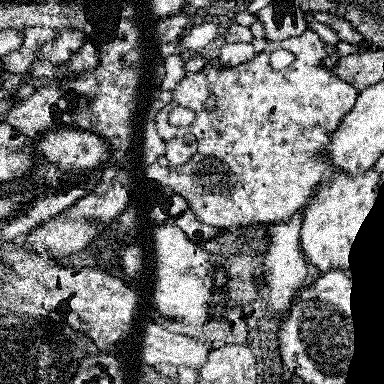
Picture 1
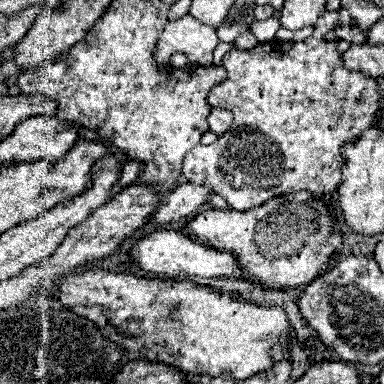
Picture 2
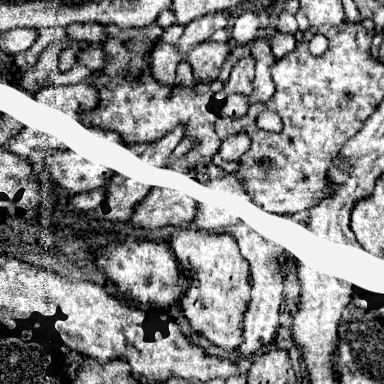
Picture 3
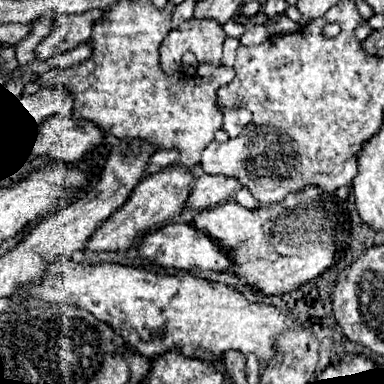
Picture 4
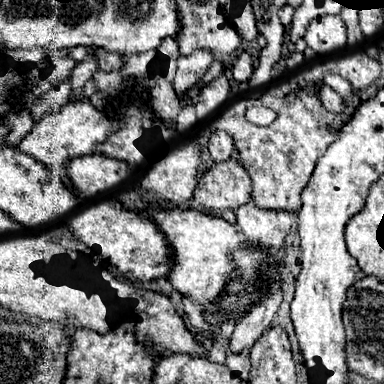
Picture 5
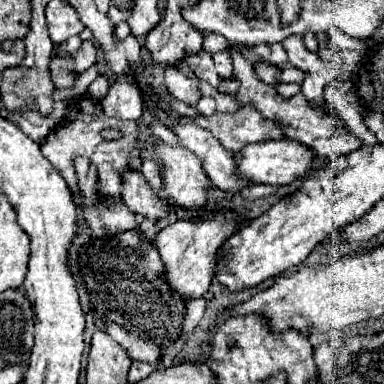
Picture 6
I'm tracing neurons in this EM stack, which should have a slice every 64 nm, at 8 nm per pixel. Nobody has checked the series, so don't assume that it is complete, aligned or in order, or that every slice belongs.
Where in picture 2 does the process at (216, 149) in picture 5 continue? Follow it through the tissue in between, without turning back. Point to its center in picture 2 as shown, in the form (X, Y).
(221, 121)

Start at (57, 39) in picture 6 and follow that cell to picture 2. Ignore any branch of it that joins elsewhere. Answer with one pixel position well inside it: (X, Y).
(305, 6)

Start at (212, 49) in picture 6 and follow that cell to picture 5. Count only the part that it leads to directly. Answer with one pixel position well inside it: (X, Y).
(170, 49)

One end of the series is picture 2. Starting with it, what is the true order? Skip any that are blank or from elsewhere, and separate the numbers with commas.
2, 4, 1, 3, 5, 6

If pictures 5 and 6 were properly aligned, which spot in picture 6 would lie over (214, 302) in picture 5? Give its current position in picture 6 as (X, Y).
(166, 309)

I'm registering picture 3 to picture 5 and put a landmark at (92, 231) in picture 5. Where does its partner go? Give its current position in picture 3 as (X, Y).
(97, 257)

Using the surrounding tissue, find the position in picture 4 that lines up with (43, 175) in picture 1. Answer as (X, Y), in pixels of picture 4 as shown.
(52, 168)

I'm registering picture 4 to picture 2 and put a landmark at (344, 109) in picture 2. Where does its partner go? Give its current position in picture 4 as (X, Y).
(357, 96)

